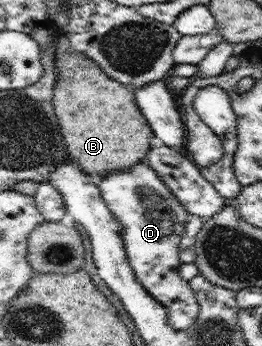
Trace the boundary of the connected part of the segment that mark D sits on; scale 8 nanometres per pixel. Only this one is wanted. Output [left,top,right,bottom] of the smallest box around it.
[95,163,200,330]

